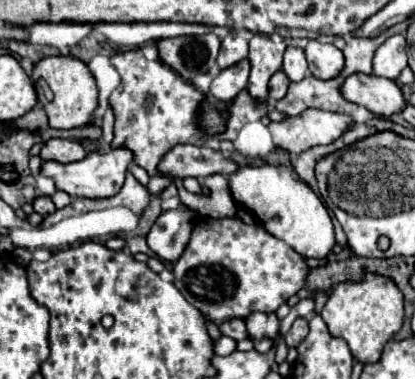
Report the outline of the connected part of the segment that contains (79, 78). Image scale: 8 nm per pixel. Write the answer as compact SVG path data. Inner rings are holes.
M51 56L51 58L43 58L39 64L35 64L35 70L31 74L31 80L35 82L35 90L37 96L49 116L49 124L51 128L83 128L83 126L91 126L93 124L93 112L97 110L97 84L93 82L93 74L89 74L89 68L73 58L73 56ZM37 80L43 80L49 90L53 92L53 102L49 102L45 98L45 92L41 88L41 84Z

